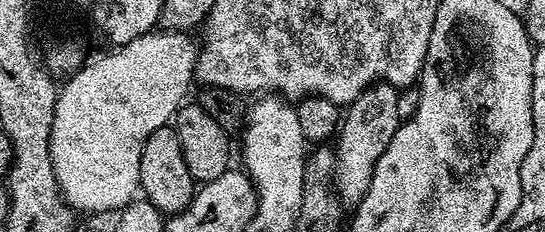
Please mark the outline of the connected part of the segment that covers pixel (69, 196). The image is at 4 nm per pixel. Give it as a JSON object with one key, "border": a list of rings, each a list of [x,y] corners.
{"border":[[[144,33],[139,39],[131,39],[131,43],[110,48],[106,57],[86,60],[66,80],[69,82],[60,86],[51,123],[49,150],[57,186],[70,209],[82,209],[85,213],[120,211],[138,196],[143,143],[151,139],[151,131],[159,131],[159,127],[169,125],[176,118],[178,109],[186,104],[189,84],[194,84],[199,45],[191,38],[189,33]]]}

